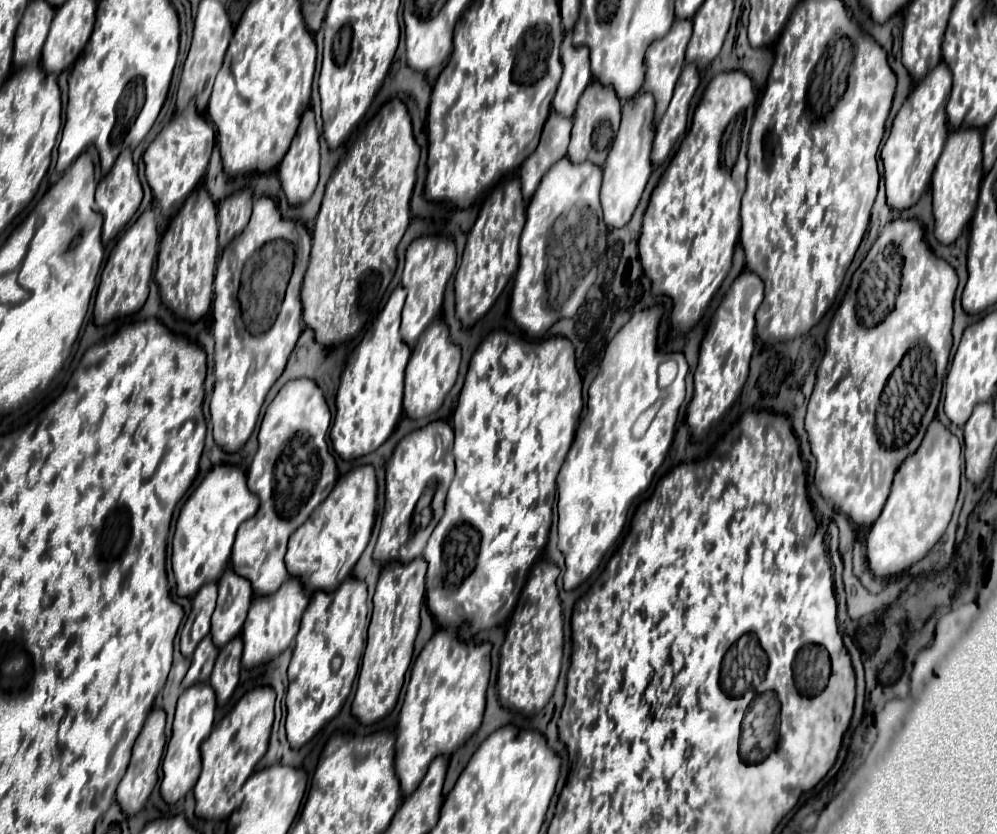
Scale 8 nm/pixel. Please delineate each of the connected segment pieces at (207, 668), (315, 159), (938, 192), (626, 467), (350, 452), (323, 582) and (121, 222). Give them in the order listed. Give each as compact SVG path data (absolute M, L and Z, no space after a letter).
M207 634L207 638L203 638L203 642L199 642L199 646L195 648L195 654L191 658L191 668L189 668L189 672L183 680L185 688L191 686L191 684L209 680L209 674L213 670L215 658L217 658L217 652L219 652L219 648L213 644L211 636Z
M305 110L299 130L277 168L289 204L303 204L311 198L319 180L319 132L313 110Z
M963 128L955 130L947 136L947 146L935 166L931 192L933 192L933 216L935 216L935 238L941 244L953 244L965 224L971 220L975 206L969 204L971 196L971 182L981 166L981 132L977 128Z
M661 304L645 308L641 312L635 312L631 316L631 320L619 330L619 334L615 334L615 338L611 338L611 342L607 344L599 374L595 376L595 380L591 382L589 392L587 392L589 394L587 416L583 416L583 420L579 422L577 432L575 432L575 440L573 440L569 454L567 454L567 458L561 466L561 472L557 476L557 492L559 492L557 530L559 530L559 550L563 552L565 566L567 566L567 570L563 574L565 590L577 588L599 566L605 552L621 536L633 500L643 490L647 490L647 486L653 480L655 470L661 466L661 462L665 460L667 450L671 446L675 422L677 422L677 412L679 412L679 406L685 398L687 362L681 352L666 353L657 348L657 326L659 326L661 316L663 316Z
M397 286L391 292L385 308L371 322L361 342L347 358L335 396L337 414L329 432L333 450L343 460L353 460L377 450L389 438L399 418L403 416L403 374L411 356L411 348L399 336L405 296L407 292L403 290L403 286Z
M371 464L357 466L341 476L335 484L335 490L313 510L311 518L299 526L291 538L285 554L285 564L291 576L299 578L309 592L325 590L331 592L351 576L355 562L365 550L377 506L377 478Z
M125 148L125 150L121 150L121 154L115 160L109 174L99 182L97 192L95 192L95 202L97 202L103 218L105 218L105 222L103 222L103 242L105 244L121 234L121 230L127 226L127 222L137 212L141 198L143 198L143 190L141 190L141 182L139 182L139 176L137 176L137 168L131 160L131 150Z

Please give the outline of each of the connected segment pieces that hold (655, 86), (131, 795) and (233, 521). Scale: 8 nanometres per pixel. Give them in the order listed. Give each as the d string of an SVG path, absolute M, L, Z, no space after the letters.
M677 18L671 26L671 30L661 38L661 40L655 40L649 48L647 48L647 56L645 56L645 64L647 64L647 76L645 76L645 84L641 90L645 92L651 92L655 96L655 122L661 120L663 112L667 110L669 106L669 100L673 96L673 88L675 88L675 82L679 78L679 72L683 68L683 62L685 62L685 48L687 48L687 42L691 38L691 30L693 30L693 24L691 20L681 20Z
M153 708L149 712L149 716L147 716L147 722L143 724L143 730L141 730L139 738L135 740L133 756L131 756L127 774L123 776L121 784L117 786L117 802L119 802L121 810L127 816L137 814L145 806L145 802L147 802L153 786L157 784L157 768L161 764L163 748L165 748L165 710L163 708Z
M219 464L207 472L183 504L175 526L171 562L179 596L193 596L203 584L215 582L223 574L239 524L251 518L257 508L259 498L247 488L247 476L241 468Z

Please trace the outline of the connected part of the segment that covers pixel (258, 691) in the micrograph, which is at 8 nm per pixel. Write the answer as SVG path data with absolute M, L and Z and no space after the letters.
M259 686L249 690L229 714L213 728L207 742L201 746L203 770L193 788L197 800L197 816L201 818L225 818L237 809L237 804L230 801L235 792L242 788L255 764L263 758L269 744L269 734L273 726L273 704L275 690L271 686Z

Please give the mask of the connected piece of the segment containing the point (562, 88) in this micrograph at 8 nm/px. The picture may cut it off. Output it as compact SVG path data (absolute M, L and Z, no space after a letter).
M567 36L561 44L561 64L563 78L553 98L553 108L563 116L573 116L579 96L591 82L589 50L585 46L573 46Z

